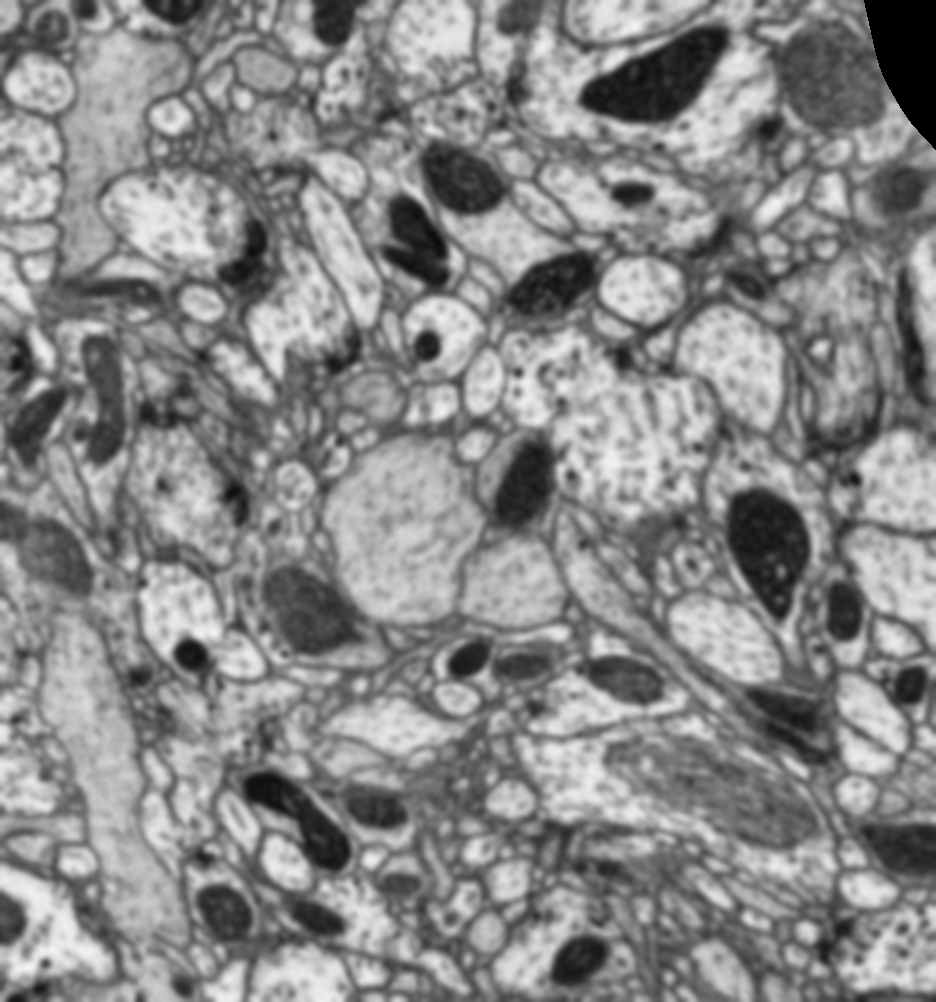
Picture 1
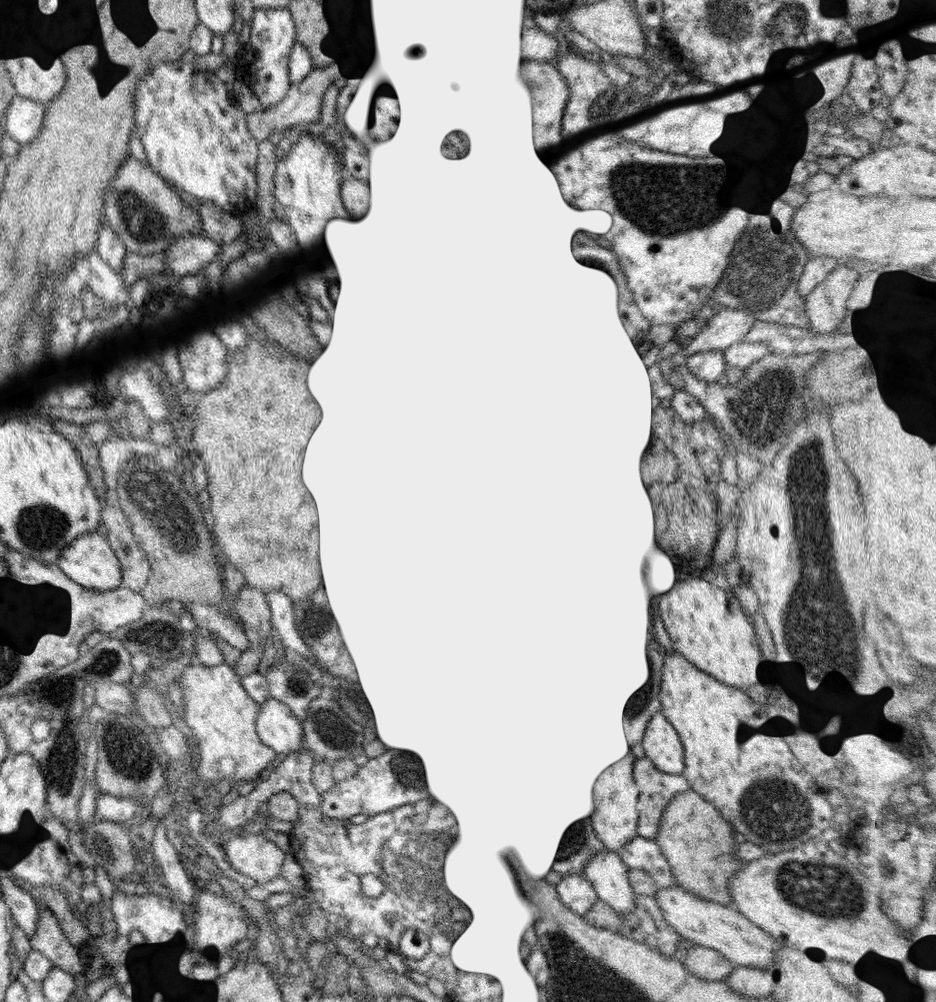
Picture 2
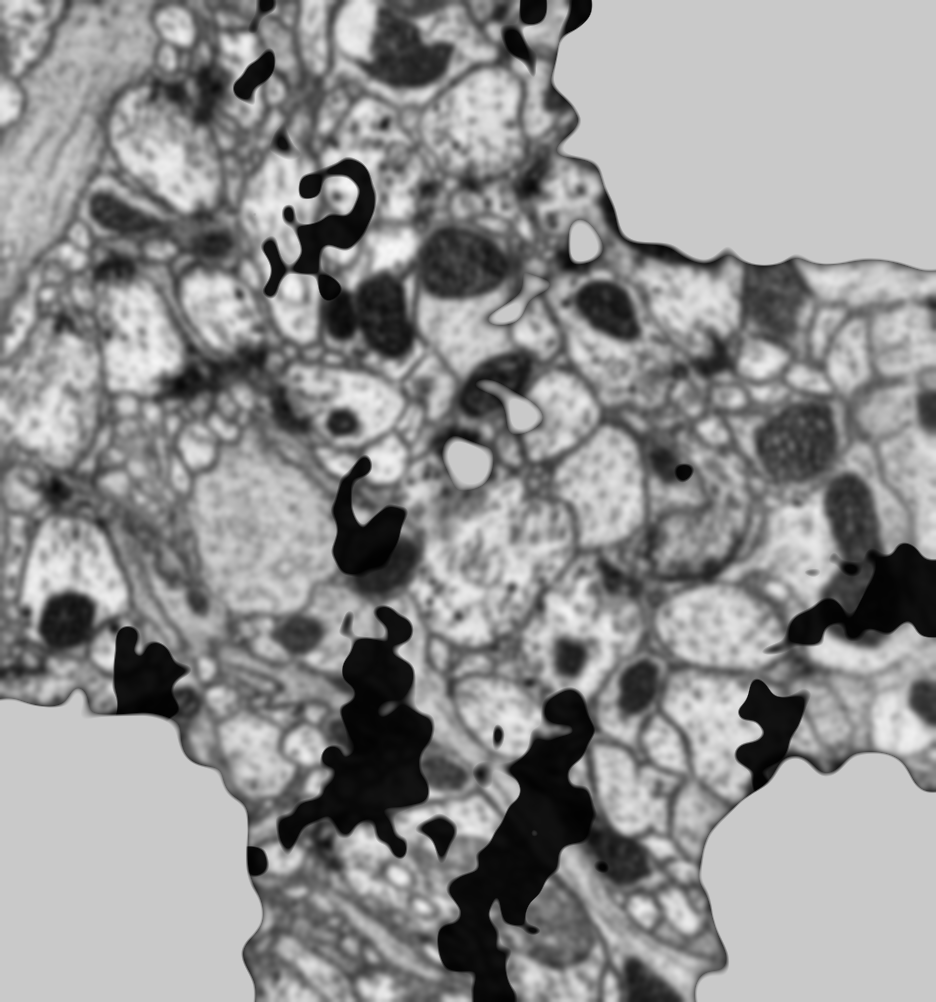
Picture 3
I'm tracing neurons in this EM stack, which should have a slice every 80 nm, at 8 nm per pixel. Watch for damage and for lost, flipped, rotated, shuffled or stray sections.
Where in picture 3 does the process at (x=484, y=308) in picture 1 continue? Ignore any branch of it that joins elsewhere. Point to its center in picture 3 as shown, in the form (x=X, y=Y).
(x=411, y=423)

